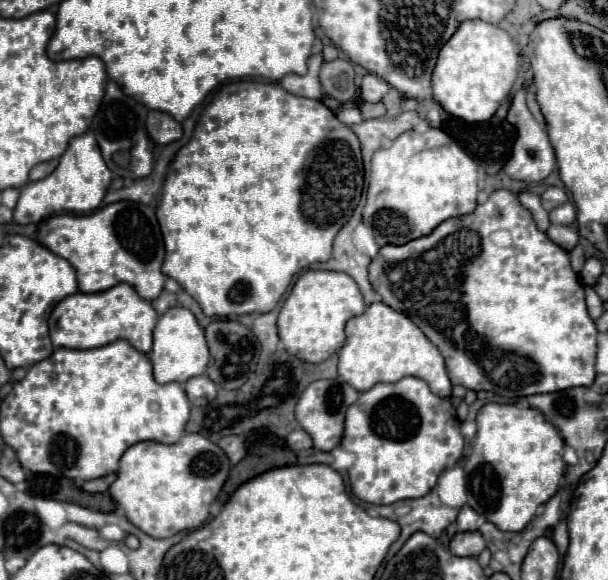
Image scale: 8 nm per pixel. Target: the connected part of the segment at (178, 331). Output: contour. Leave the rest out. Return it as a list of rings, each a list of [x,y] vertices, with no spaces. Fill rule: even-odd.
[[[175,306],[175,308],[169,308],[159,318],[153,332],[153,350],[149,358],[153,362],[153,374],[159,384],[185,382],[193,376],[205,374],[205,368],[209,364],[209,348],[205,342],[205,332],[201,330],[191,310],[183,306]]]

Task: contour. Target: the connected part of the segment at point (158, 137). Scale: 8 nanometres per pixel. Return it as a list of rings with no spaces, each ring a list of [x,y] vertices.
[[[149,110],[147,114],[147,132],[155,144],[169,144],[181,138],[181,124],[167,112]]]

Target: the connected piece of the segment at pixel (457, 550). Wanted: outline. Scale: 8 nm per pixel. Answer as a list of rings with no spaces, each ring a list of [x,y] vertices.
[[[465,532],[465,534],[455,534],[455,538],[451,540],[451,554],[455,556],[473,556],[477,558],[485,548],[485,540],[479,532]]]

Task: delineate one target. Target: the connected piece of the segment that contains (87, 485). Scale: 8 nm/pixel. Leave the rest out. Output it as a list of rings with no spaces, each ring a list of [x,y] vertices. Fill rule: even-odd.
[[[109,474],[109,476],[97,478],[97,480],[87,480],[87,482],[83,482],[83,484],[81,484],[81,488],[83,488],[85,492],[107,492],[115,478],[117,478],[115,474]]]

